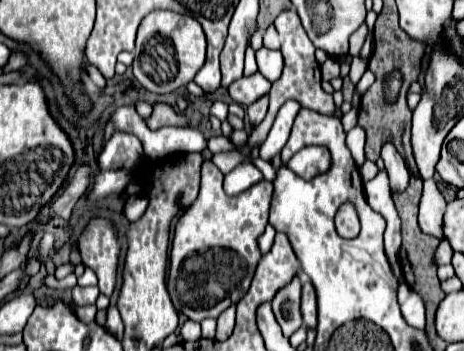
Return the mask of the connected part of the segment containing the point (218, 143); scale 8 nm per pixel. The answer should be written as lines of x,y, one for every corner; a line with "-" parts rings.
214,135
208,139
208,149
212,153
222,153
222,151
228,151
228,149
236,149
238,151
238,145
234,145
228,137
224,135

